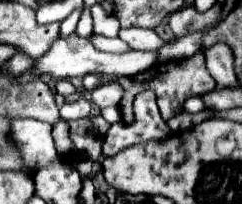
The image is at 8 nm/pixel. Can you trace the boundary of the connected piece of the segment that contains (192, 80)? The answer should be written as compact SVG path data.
M199 49L195 55L185 57L185 59L177 59L177 61L167 61L161 65L155 65L135 77L121 77L117 79L119 85L123 85L125 89L125 97L121 101L121 115L123 121L131 123L133 121L133 99L141 93L141 91L155 91L157 95L157 105L159 105L159 113L165 121L169 121L171 117L175 117L177 113L183 111L183 103L193 97L193 95L203 95L203 93L211 93L211 89L215 89L215 79L207 73L205 61L203 61L203 51Z

